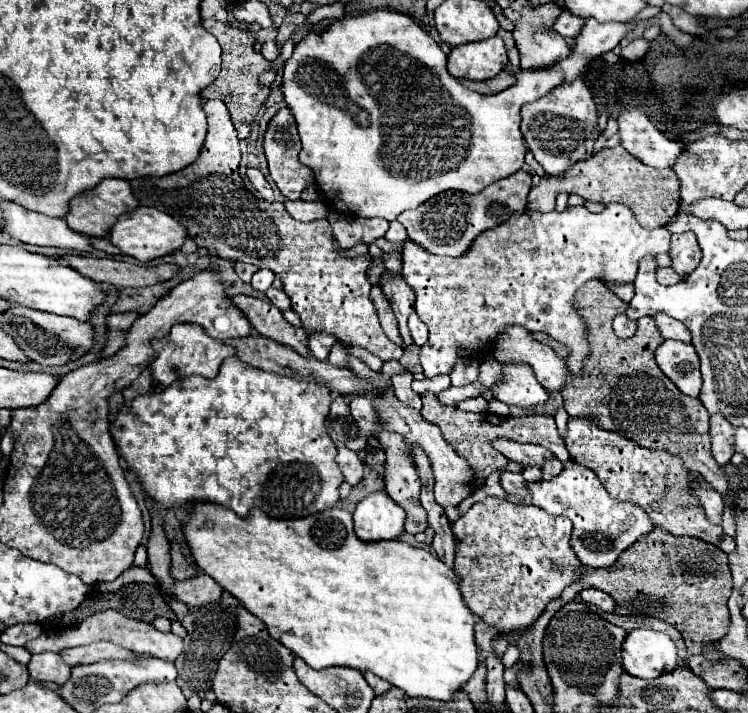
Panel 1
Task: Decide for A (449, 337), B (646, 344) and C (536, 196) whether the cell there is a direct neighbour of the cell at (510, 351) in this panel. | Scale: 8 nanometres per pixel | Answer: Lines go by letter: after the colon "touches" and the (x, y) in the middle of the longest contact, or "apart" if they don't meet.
A: touches (507, 327)
B: touches (565, 383)
C: apart

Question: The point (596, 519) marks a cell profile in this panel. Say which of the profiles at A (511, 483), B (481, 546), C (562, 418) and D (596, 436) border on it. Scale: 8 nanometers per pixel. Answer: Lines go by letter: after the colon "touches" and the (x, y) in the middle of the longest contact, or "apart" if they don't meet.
A: touches (528, 491)
B: touches (571, 529)
C: apart
D: touches (612, 496)

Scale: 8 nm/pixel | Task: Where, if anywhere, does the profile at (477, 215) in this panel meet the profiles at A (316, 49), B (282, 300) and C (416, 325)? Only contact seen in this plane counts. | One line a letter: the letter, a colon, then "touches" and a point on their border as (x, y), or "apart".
A: touches (438, 194)
B: apart
C: apart

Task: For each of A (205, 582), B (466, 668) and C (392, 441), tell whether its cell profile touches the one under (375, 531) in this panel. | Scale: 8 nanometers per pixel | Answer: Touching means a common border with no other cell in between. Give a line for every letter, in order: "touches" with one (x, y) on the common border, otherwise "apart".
A: apart
B: touches (367, 540)
C: touches (399, 506)

